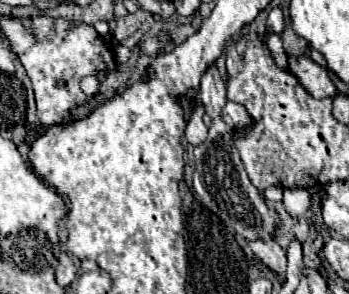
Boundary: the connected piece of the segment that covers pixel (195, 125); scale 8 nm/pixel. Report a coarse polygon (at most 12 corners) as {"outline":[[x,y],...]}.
{"outline":[[204,107],[194,109],[184,135],[190,145],[200,145],[208,135],[202,115]]}

